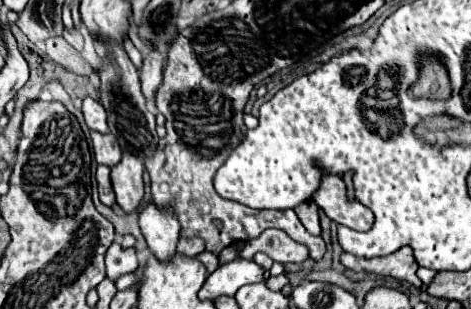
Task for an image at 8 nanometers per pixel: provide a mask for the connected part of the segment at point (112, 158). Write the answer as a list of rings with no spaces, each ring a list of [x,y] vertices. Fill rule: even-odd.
[[[91,131],[91,143],[93,143],[95,161],[99,165],[113,167],[121,161],[121,147],[111,133],[103,135],[103,133],[97,133],[97,131]]]

